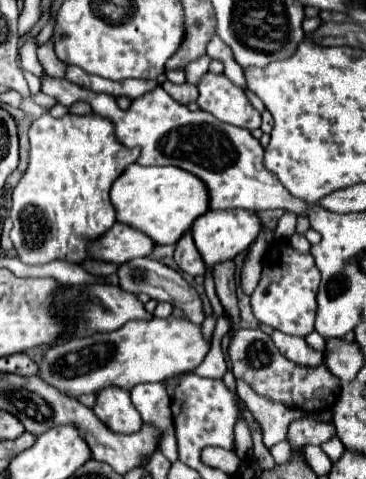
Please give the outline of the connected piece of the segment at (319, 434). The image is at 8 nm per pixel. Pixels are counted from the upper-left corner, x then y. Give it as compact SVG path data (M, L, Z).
M311 416L301 418L301 420L293 420L287 428L287 442L295 448L303 448L307 444L315 444L321 446L323 442L327 442L331 436L335 434L335 428L327 422L319 422Z

